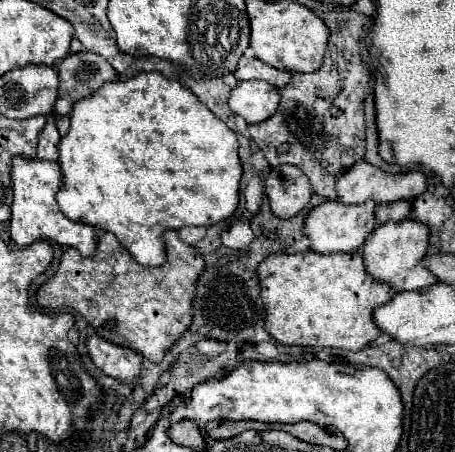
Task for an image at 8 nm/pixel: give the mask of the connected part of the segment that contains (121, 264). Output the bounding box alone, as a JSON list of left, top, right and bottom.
[37,230,205,362]

